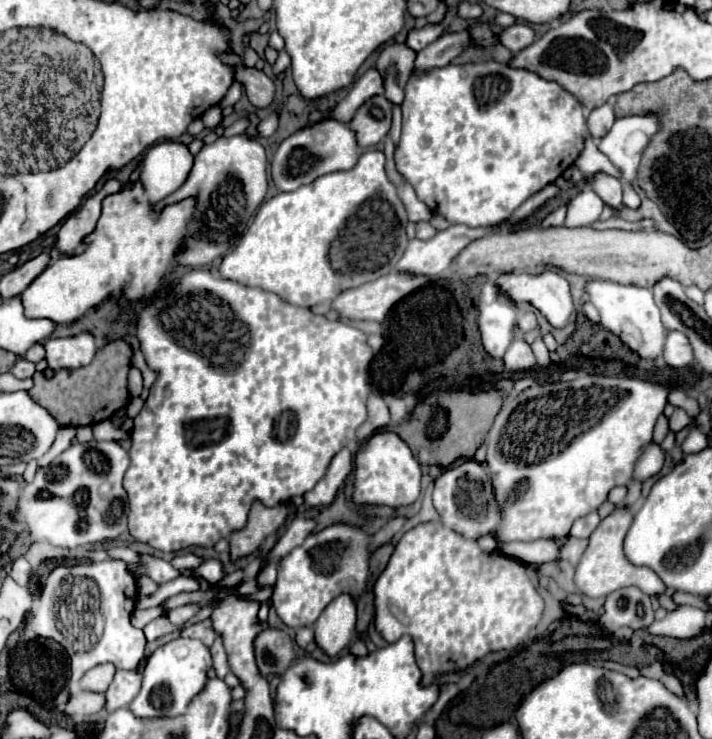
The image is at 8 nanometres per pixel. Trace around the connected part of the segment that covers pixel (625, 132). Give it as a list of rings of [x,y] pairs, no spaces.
[[[648,112],[648,114],[632,114],[632,116],[622,116],[614,122],[614,128],[600,140],[598,148],[610,158],[610,162],[614,166],[618,166],[622,170],[622,186],[624,186],[624,204],[628,208],[638,208],[640,204],[640,198],[638,194],[632,190],[632,180],[636,176],[636,168],[638,168],[638,162],[642,158],[642,152],[644,148],[648,146],[648,142],[652,140],[654,134],[658,134],[660,130],[660,116],[654,114],[654,112]]]

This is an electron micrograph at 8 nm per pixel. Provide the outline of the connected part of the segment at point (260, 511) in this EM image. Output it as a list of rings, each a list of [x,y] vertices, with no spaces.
[[[254,502],[246,528],[232,534],[232,540],[230,540],[232,562],[252,554],[266,536],[270,536],[272,532],[278,532],[280,526],[284,526],[286,516],[288,516],[288,510],[284,504],[266,508],[262,502]]]

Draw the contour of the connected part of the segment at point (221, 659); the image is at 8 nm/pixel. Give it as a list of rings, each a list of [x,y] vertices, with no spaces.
[[[220,636],[214,640],[210,652],[212,652],[216,676],[218,676],[218,678],[224,678],[224,676],[230,672],[230,664],[228,664],[228,654],[226,654],[226,650],[224,650],[224,644],[222,644],[222,638],[220,638]]]

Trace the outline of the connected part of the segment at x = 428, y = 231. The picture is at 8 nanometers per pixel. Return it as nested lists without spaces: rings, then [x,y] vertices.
[[[418,222],[416,224],[416,238],[430,240],[434,234],[436,234],[436,228],[430,222]]]

